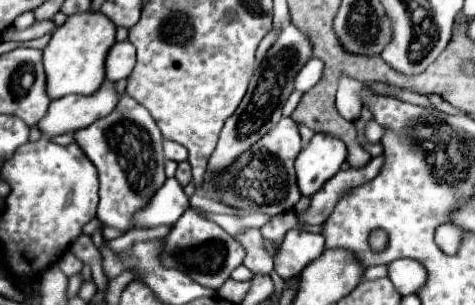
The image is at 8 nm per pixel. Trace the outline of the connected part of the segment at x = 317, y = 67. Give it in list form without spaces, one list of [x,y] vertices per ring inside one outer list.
[[[309,59],[307,65],[295,76],[295,90],[303,93],[307,92],[321,77],[323,73],[323,63],[319,59]]]

